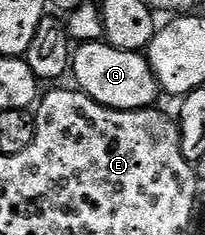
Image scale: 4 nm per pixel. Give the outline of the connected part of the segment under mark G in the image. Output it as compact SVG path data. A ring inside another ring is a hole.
M103 40L81 42L71 51L70 78L76 81L73 82L75 89L115 110L147 110L157 105L156 97L162 94L160 83L143 53L119 50Z

